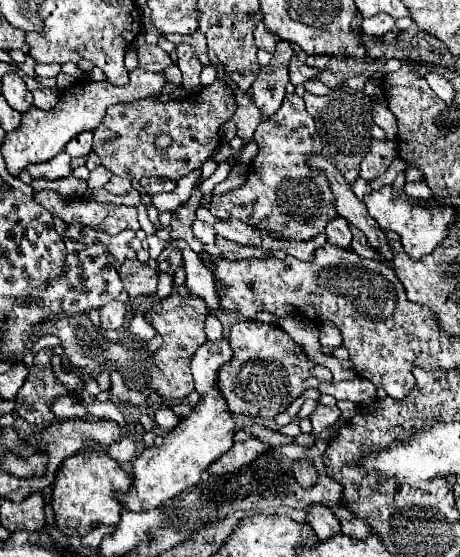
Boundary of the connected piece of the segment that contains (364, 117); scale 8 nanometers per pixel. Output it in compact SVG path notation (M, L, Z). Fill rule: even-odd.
M341 89L341 91L331 91L325 97L317 97L313 93L303 95L305 107L309 115L315 119L321 141L323 141L323 157L327 157L345 177L347 183L353 185L357 179L357 169L361 159L365 157L367 149L371 147L371 105L369 97L363 91L351 91L351 89Z

